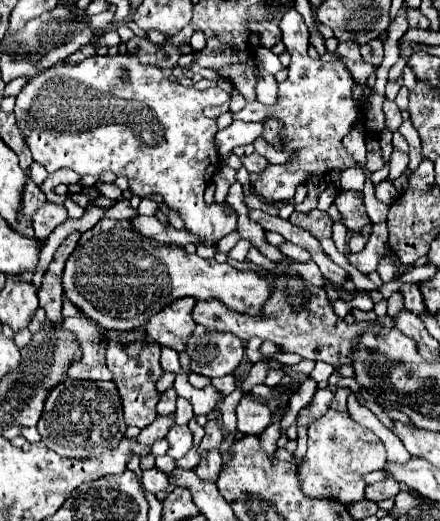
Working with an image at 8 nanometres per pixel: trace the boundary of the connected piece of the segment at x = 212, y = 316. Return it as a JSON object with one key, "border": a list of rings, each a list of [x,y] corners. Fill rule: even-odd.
{"border":[[[276,278],[276,292],[274,296],[268,300],[268,306],[264,306],[264,314],[268,314],[268,318],[248,318],[248,314],[236,314],[236,310],[228,310],[226,306],[220,306],[220,302],[216,302],[216,298],[212,298],[212,302],[200,302],[196,300],[196,306],[192,308],[192,318],[196,324],[202,324],[210,330],[220,330],[220,332],[232,332],[242,340],[248,338],[262,338],[262,340],[272,340],[274,344],[282,346],[286,352],[294,352],[302,358],[308,360],[324,360],[332,366],[342,366],[342,364],[350,364],[350,352],[352,352],[352,340],[358,338],[364,330],[368,330],[370,326],[382,324],[392,328],[394,320],[390,316],[386,318],[378,318],[374,322],[358,322],[358,324],[344,324],[344,320],[338,320],[334,310],[332,310],[332,302],[326,296],[324,288],[314,288],[312,284],[306,284],[308,290],[312,292],[312,300],[306,304],[308,308],[304,308],[302,312],[292,312],[288,306],[288,294],[286,290],[286,278]]]}

